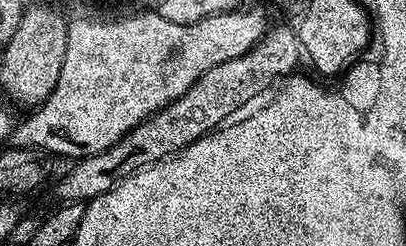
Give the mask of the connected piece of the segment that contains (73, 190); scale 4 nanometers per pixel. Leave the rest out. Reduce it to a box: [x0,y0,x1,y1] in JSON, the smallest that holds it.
[56,23,302,201]

